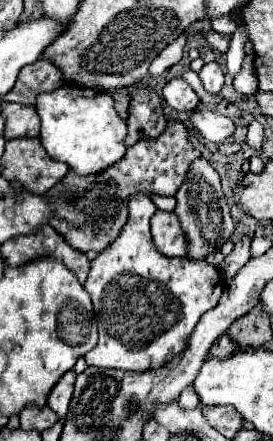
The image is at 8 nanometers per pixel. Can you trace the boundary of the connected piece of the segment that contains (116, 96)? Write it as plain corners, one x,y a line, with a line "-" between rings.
117,88
117,90
109,92
109,94
115,100
115,110
117,110
118,114
122,118
127,117
127,109
129,107
129,92
127,92
127,88

